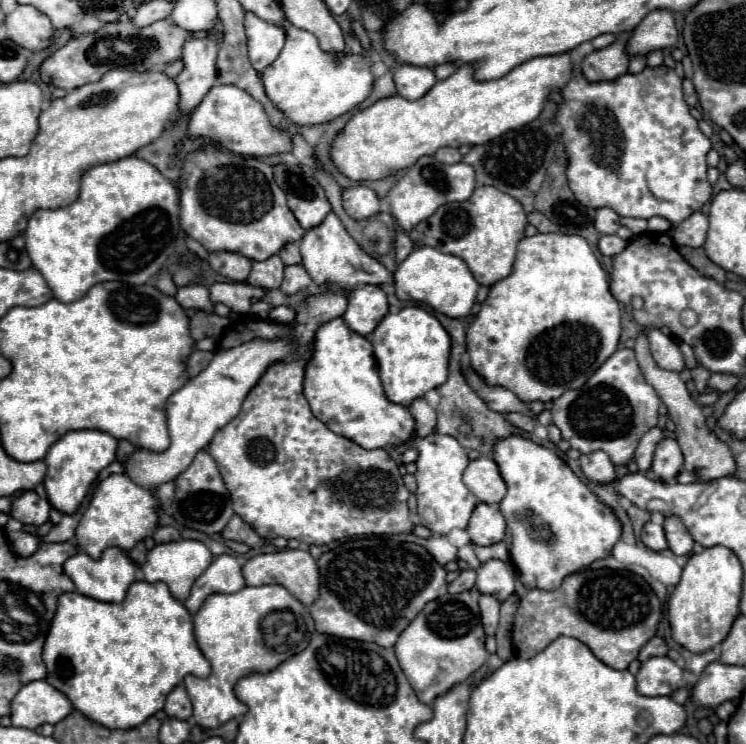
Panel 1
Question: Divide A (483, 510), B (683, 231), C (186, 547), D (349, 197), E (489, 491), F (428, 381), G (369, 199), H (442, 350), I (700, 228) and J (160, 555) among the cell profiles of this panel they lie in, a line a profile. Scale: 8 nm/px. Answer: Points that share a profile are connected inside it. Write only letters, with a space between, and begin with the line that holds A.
A
B I
C J
D G
E
F H

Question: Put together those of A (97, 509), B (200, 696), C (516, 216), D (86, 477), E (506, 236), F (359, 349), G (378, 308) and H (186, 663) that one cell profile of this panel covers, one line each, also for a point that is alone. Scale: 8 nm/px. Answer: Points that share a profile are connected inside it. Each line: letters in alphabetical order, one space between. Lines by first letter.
A
B
C E
D
F
G
H

